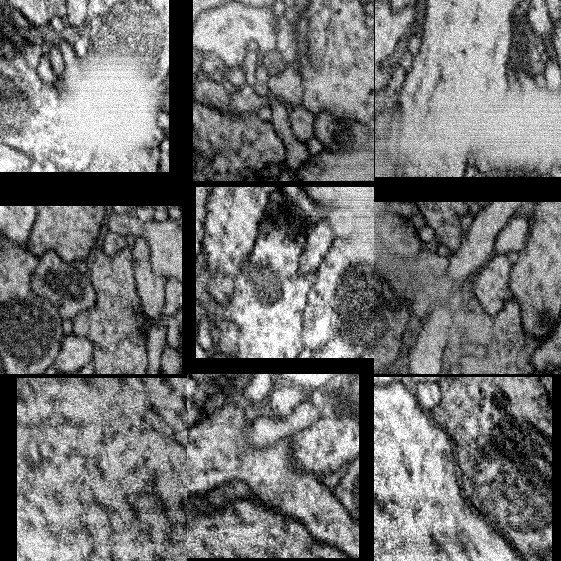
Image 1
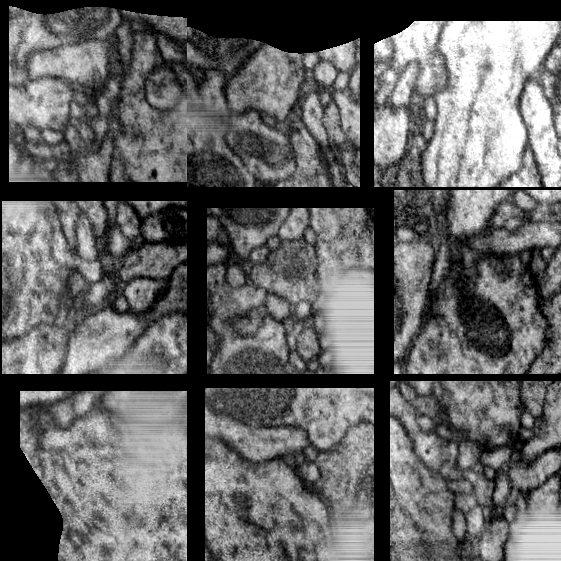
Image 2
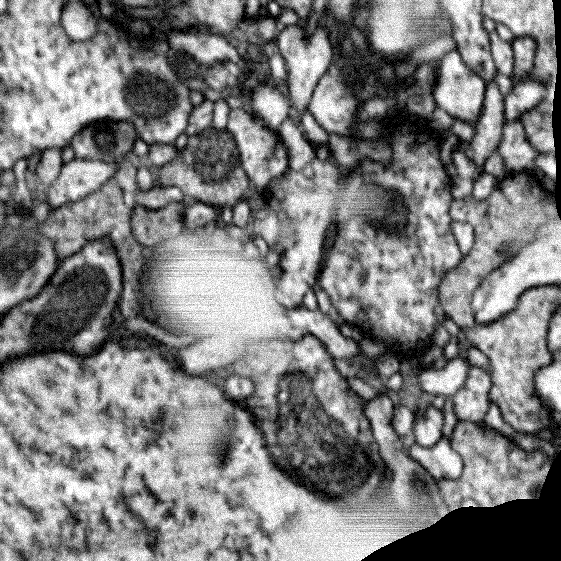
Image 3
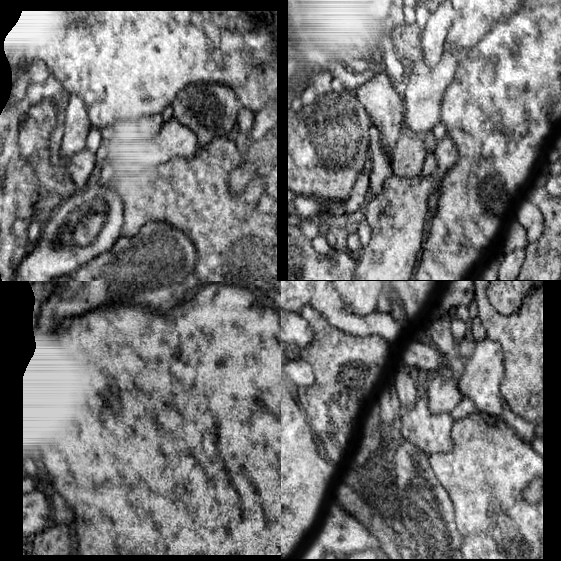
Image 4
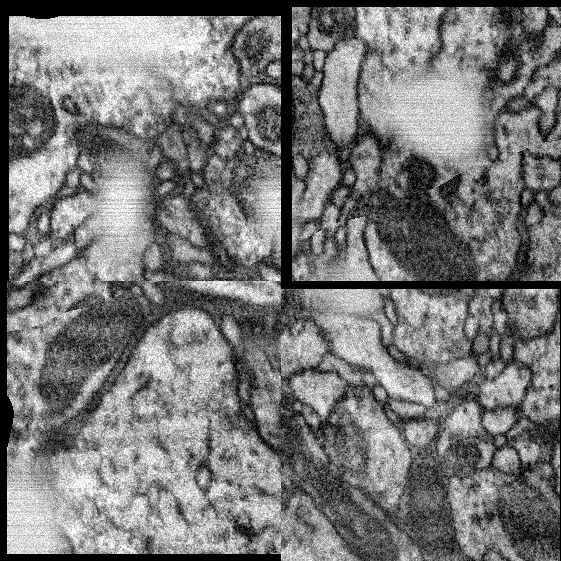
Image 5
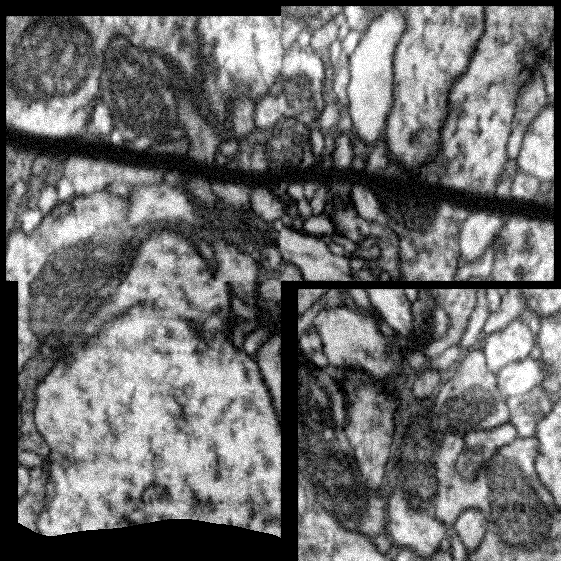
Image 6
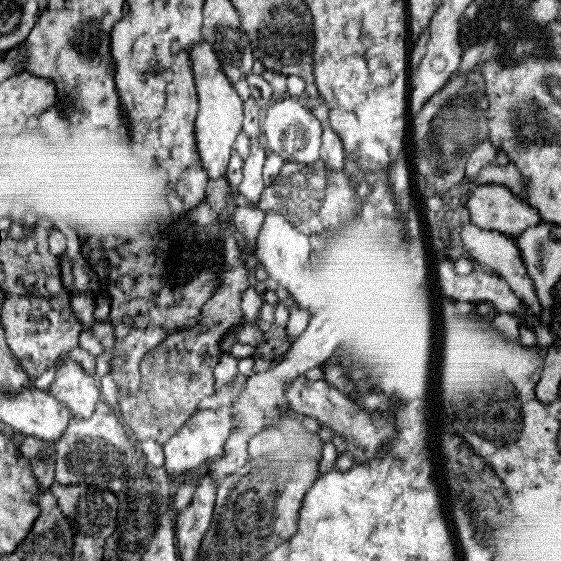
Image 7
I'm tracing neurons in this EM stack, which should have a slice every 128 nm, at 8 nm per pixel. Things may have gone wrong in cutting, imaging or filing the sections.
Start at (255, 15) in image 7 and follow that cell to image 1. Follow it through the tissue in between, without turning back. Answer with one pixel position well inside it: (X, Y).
(69, 221)

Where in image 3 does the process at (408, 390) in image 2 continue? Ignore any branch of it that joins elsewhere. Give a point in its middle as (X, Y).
(325, 305)

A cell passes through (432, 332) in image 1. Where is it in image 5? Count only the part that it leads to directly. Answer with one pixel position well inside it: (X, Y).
(499, 421)

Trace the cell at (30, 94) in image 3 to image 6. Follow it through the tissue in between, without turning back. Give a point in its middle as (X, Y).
(45, 54)

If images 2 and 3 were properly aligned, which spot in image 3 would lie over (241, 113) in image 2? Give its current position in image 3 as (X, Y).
(181, 29)

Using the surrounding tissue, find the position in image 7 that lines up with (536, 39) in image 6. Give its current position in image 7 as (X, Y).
(58, 61)

